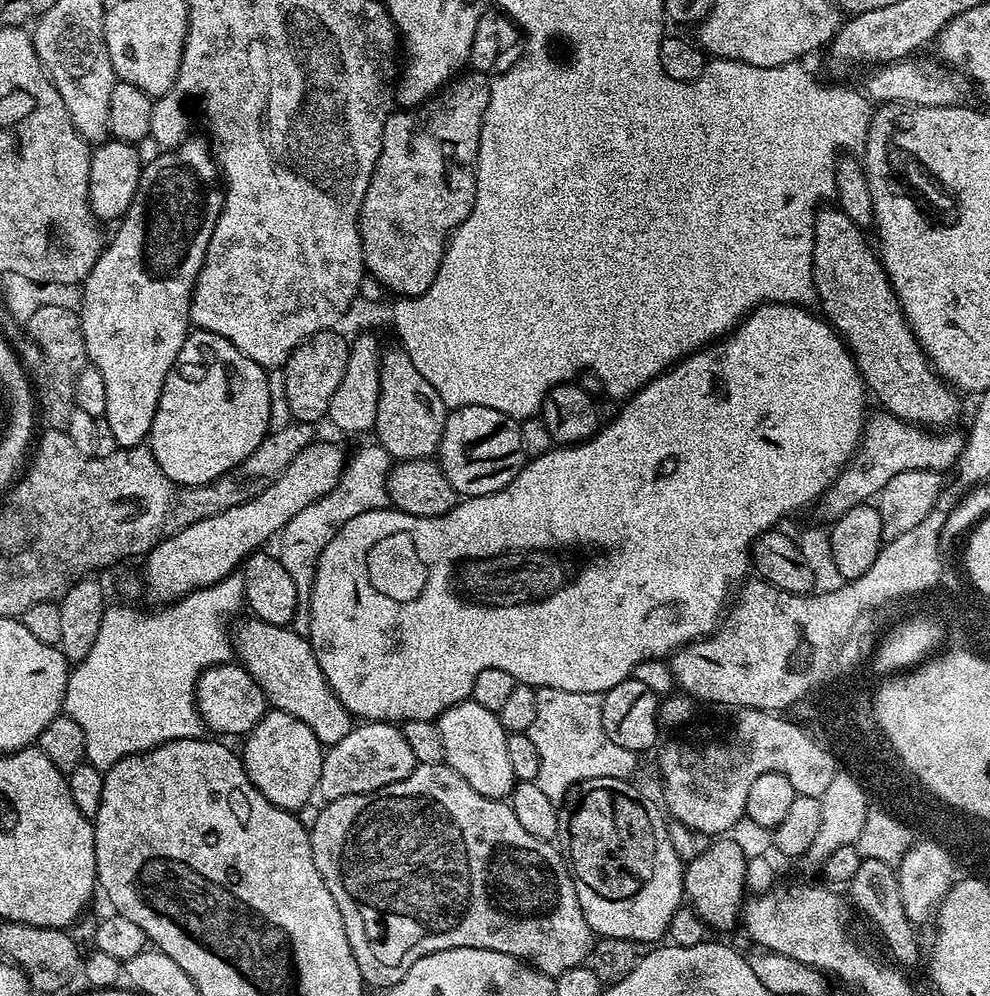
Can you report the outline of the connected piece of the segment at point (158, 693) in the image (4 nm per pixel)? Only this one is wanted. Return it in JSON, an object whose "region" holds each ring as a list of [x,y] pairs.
{"region":[[[233,574],[222,578],[217,584],[211,584],[205,588],[194,590],[190,594],[180,597],[179,600],[171,601],[167,606],[160,606],[157,612],[135,612],[132,608],[114,608],[108,606],[102,614],[102,622],[98,629],[98,638],[90,649],[90,654],[75,665],[69,671],[66,682],[66,694],[64,695],[63,715],[74,718],[78,726],[82,726],[82,734],[86,734],[86,760],[93,764],[100,772],[107,772],[114,767],[122,758],[133,756],[139,752],[148,752],[151,748],[157,748],[167,740],[195,740],[201,735],[202,721],[200,712],[196,709],[196,680],[204,673],[204,669],[213,668],[215,664],[227,664],[234,656],[234,640],[230,635],[230,628],[224,625],[224,619],[231,612],[243,609],[244,603],[244,577]]]}

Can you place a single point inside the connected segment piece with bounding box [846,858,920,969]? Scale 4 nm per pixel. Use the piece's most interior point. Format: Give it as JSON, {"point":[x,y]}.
{"point":[874,890]}

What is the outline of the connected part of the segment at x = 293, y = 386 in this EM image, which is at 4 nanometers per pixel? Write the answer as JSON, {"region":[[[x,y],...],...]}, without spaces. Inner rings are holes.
{"region":[[[329,330],[314,334],[290,354],[282,371],[286,378],[286,402],[290,402],[293,421],[316,426],[319,420],[327,417],[330,402],[342,382],[342,374],[346,374],[349,343],[349,337],[344,337],[340,330]]]}

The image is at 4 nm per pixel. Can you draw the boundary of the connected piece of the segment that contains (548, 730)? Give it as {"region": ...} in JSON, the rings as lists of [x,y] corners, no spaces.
{"region":[[[536,689],[538,714],[534,714],[534,726],[528,728],[530,742],[538,750],[538,786],[550,802],[559,805],[576,784],[590,778],[618,778],[628,780],[636,768],[637,753],[622,750],[622,746],[606,738],[602,726],[603,695],[598,692],[574,690]]]}

